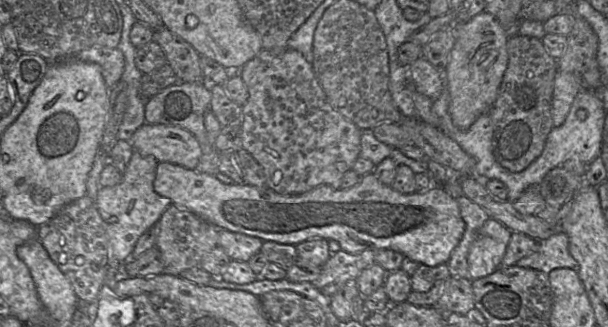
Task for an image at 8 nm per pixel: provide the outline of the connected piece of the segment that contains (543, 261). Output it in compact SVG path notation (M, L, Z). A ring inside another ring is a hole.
M558 233L541 241L538 251L519 260L516 266L547 274L558 268L569 268L576 273L580 270L580 265L569 252L569 238L565 233Z

